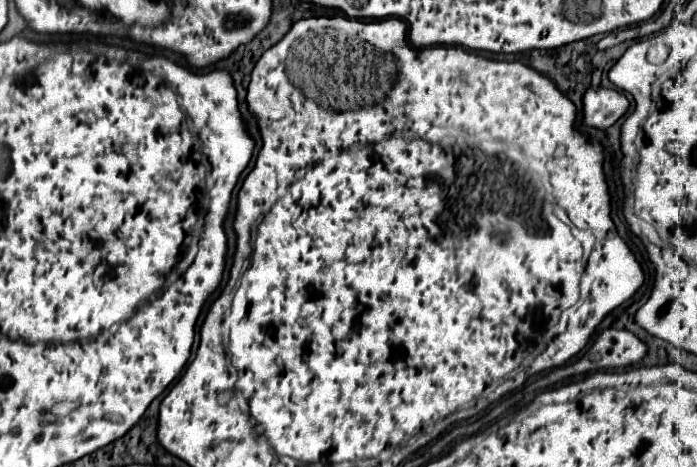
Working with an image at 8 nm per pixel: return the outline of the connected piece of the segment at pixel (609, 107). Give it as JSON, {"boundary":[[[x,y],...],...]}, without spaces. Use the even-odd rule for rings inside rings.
{"boundary":[[[588,89],[584,93],[582,123],[594,129],[608,129],[628,111],[628,105],[628,99],[614,89]]]}

